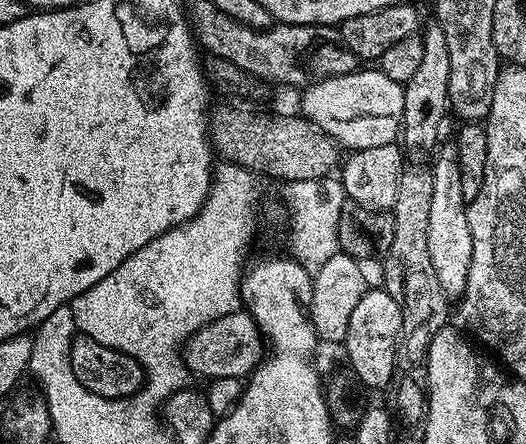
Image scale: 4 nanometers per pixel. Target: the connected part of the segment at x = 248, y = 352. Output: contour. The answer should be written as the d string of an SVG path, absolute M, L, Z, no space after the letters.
M247 309L235 310L221 318L215 318L212 322L206 323L198 328L182 346L182 357L184 365L188 367L193 375L201 374L204 380L213 378L239 378L247 379L248 375L264 361L266 357L266 339L260 332L260 326L253 320Z

